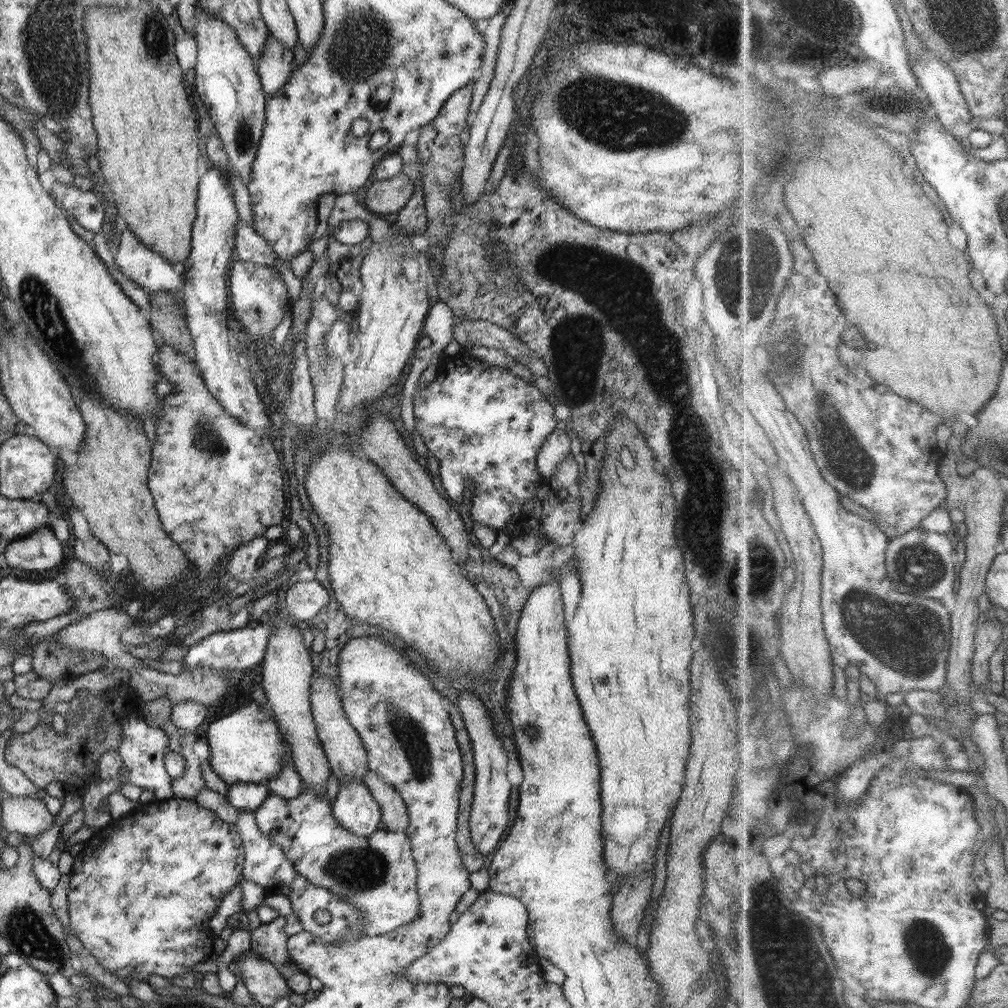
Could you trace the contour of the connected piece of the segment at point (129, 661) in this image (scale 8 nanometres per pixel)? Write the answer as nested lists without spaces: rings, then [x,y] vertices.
[[[119,609],[98,610],[86,616],[82,621],[76,622],[58,633],[54,633],[52,637],[55,642],[59,642],[59,644],[62,644],[69,650],[100,652],[110,660],[110,663],[108,663],[110,668],[124,668],[130,671],[140,667],[143,660],[134,658],[132,654],[127,653],[125,650],[126,646],[121,643],[120,637],[126,627],[132,627],[138,624],[138,622],[140,622],[139,617],[124,614]]]

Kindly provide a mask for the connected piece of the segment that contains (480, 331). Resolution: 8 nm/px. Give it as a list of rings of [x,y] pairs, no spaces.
[[[456,320],[453,324],[453,338],[460,343],[459,351],[468,351],[472,347],[504,349],[510,359],[522,362],[526,356],[536,357],[520,338],[516,338],[505,328],[487,320]]]

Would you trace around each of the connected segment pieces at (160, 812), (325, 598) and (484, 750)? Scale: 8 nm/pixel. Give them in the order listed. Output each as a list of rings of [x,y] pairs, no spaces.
[[[173,797],[138,806],[131,813],[128,812],[118,819],[112,819],[106,827],[97,830],[86,845],[77,850],[74,865],[69,872],[71,876],[68,891],[70,929],[82,941],[84,948],[96,958],[98,964],[101,964],[108,972],[116,974],[120,979],[134,978],[134,980],[147,982],[150,974],[158,974],[158,976],[171,979],[174,976],[182,976],[186,972],[194,973],[192,968],[198,962],[206,962],[214,953],[213,943],[216,935],[209,924],[218,904],[222,902],[222,898],[228,892],[232,892],[233,886],[241,884],[245,880],[243,877],[244,854],[242,839],[235,825],[220,820],[218,815],[208,808],[200,806],[195,800]]]
[[[316,580],[297,582],[286,592],[285,614],[295,622],[314,619],[329,604],[331,595]]]
[[[464,691],[458,693],[457,699],[458,710],[472,743],[475,766],[474,792],[469,822],[470,834],[479,854],[487,856],[498,848],[498,844],[510,824],[508,798],[512,785],[508,780],[508,756],[502,739],[492,730],[492,720],[485,710],[486,706],[480,702],[480,698],[474,693]]]

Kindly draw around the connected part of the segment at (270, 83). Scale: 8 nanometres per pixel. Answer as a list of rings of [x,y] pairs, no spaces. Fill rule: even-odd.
[[[268,34],[262,54],[255,59],[257,73],[266,96],[274,97],[290,80],[294,70],[293,62],[293,51]]]

